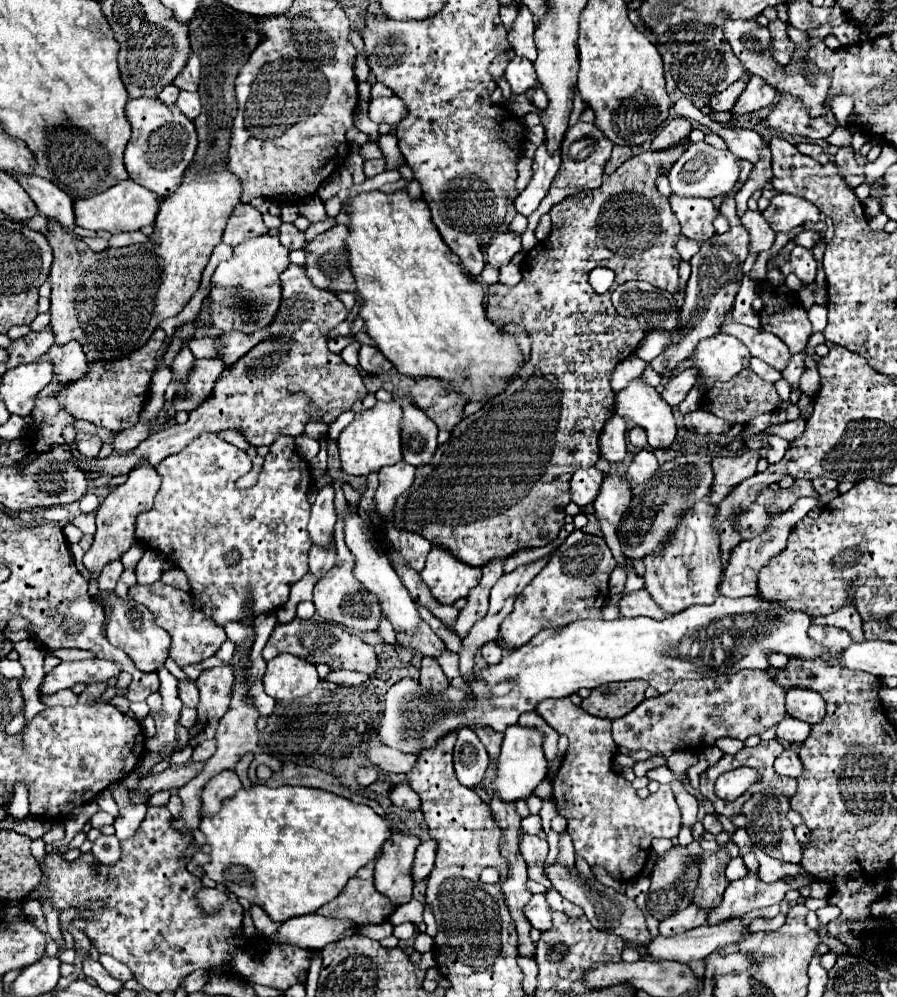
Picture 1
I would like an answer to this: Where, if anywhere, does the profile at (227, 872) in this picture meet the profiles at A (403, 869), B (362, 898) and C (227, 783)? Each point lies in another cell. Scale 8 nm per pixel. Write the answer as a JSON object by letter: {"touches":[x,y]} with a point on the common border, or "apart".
{"A":{"touches":[386,840]},"B":{"touches":[343,887]},"C":{"touches":[221,803]}}

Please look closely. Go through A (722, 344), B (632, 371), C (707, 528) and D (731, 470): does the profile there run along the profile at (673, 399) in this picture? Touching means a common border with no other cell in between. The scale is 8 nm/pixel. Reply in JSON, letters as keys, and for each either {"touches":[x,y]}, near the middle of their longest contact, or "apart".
{"A":{"touches":[695,375]},"B":"apart","C":"apart","D":"apart"}

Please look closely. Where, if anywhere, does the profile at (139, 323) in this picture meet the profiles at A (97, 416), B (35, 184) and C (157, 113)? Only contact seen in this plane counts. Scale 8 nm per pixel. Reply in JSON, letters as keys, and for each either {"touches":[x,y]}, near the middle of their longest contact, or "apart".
{"A":{"touches":[127,353]},"B":{"touches":[60,226]},"C":{"touches":[179,182]}}

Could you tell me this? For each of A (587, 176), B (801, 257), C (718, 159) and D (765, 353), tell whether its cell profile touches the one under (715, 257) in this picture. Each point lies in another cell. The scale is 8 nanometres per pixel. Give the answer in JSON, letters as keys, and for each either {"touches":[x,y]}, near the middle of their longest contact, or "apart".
{"A":"apart","B":"apart","C":"apart","D":{"touches":[722,319]}}

